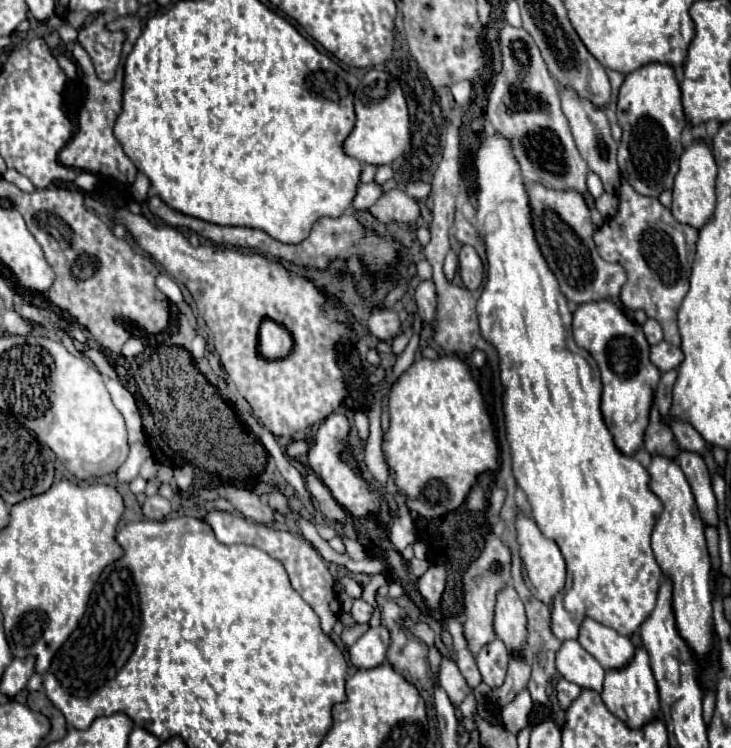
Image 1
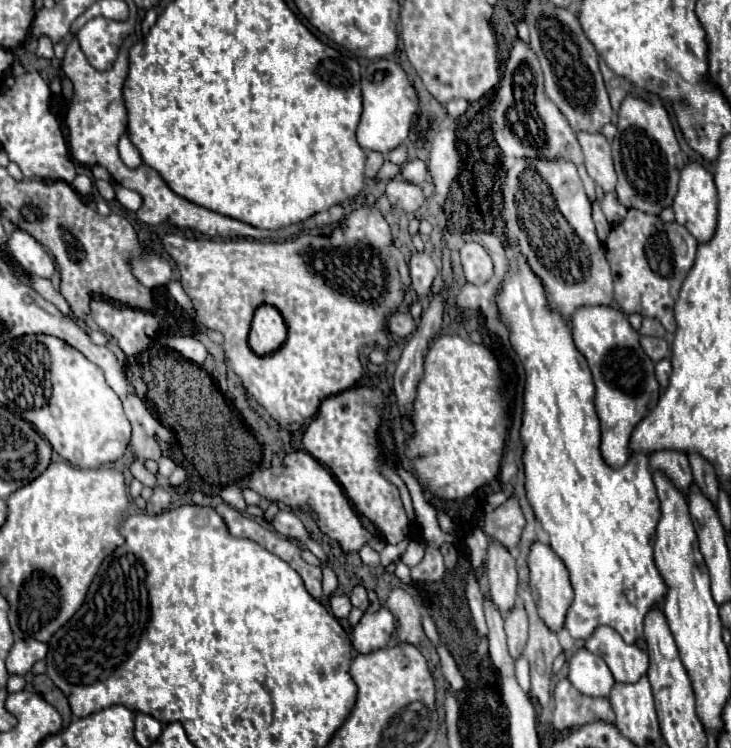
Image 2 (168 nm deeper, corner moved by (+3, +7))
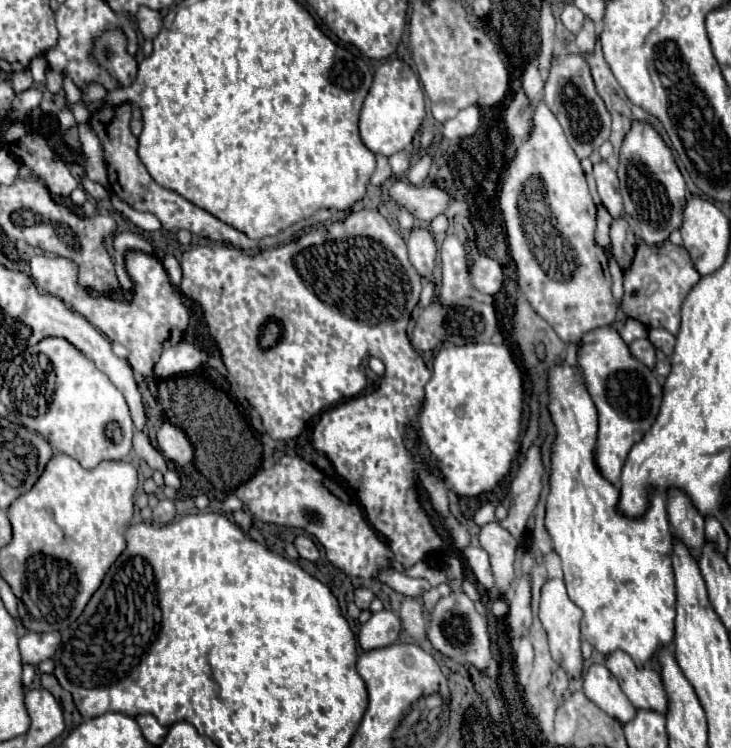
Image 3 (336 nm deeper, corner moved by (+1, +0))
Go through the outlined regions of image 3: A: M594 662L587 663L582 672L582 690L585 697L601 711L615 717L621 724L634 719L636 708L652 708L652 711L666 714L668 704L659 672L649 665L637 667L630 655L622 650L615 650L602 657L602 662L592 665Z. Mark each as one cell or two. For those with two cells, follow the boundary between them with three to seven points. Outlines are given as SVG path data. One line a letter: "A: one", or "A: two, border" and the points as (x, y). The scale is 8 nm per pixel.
A: two, border (602, 662), (614, 676), (628, 701), (635, 708)

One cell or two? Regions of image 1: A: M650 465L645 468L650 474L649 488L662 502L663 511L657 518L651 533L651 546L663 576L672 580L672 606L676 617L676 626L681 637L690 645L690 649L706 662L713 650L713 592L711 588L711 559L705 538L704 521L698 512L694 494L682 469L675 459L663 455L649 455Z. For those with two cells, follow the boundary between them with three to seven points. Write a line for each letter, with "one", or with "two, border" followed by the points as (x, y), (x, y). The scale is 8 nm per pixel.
A: one

